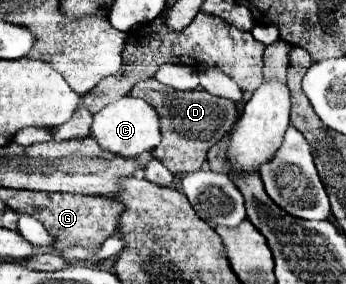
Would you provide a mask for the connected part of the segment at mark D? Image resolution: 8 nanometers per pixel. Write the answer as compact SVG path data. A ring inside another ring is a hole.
M147 80L135 84L131 96L145 98L159 110L161 116L161 144L153 150L153 154L173 172L173 174L189 174L201 170L203 162L207 160L207 150L215 146L235 124L237 120L237 106L233 100L225 100L219 96L209 94L207 90L189 90L181 92L161 84L159 80Z

